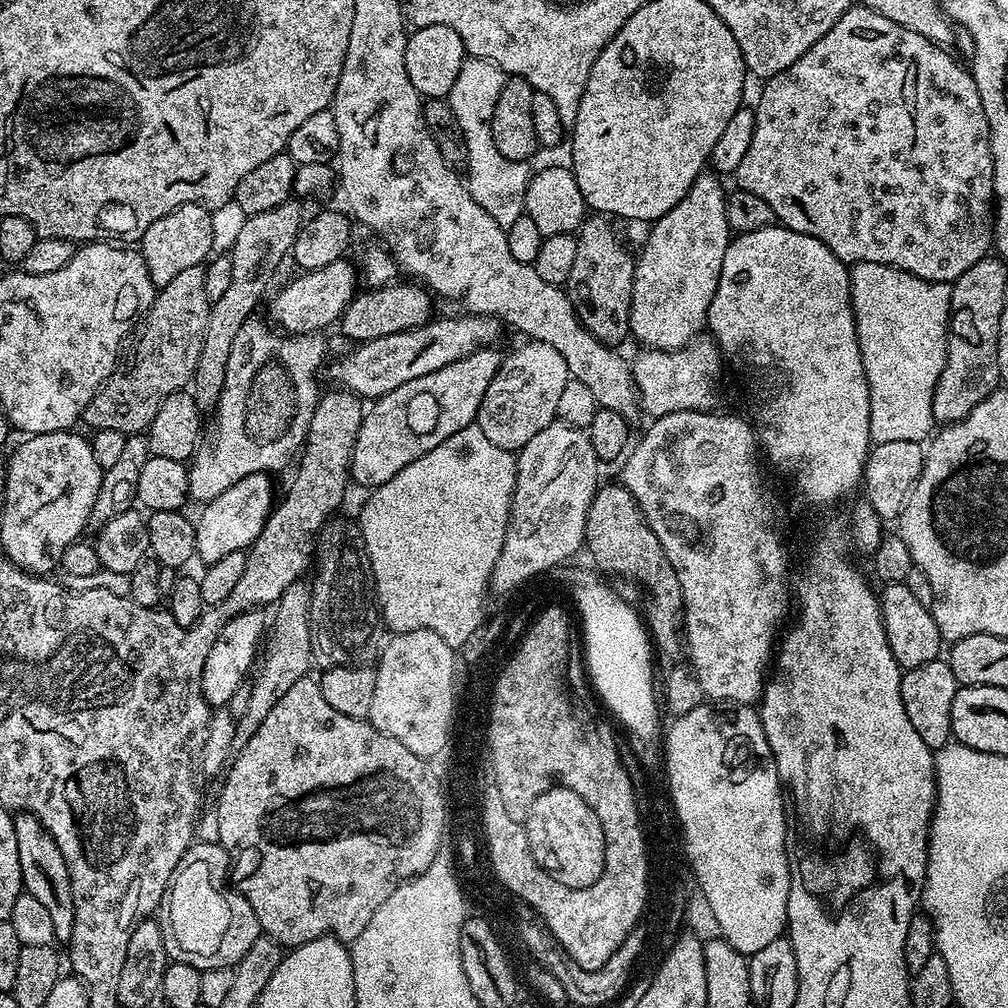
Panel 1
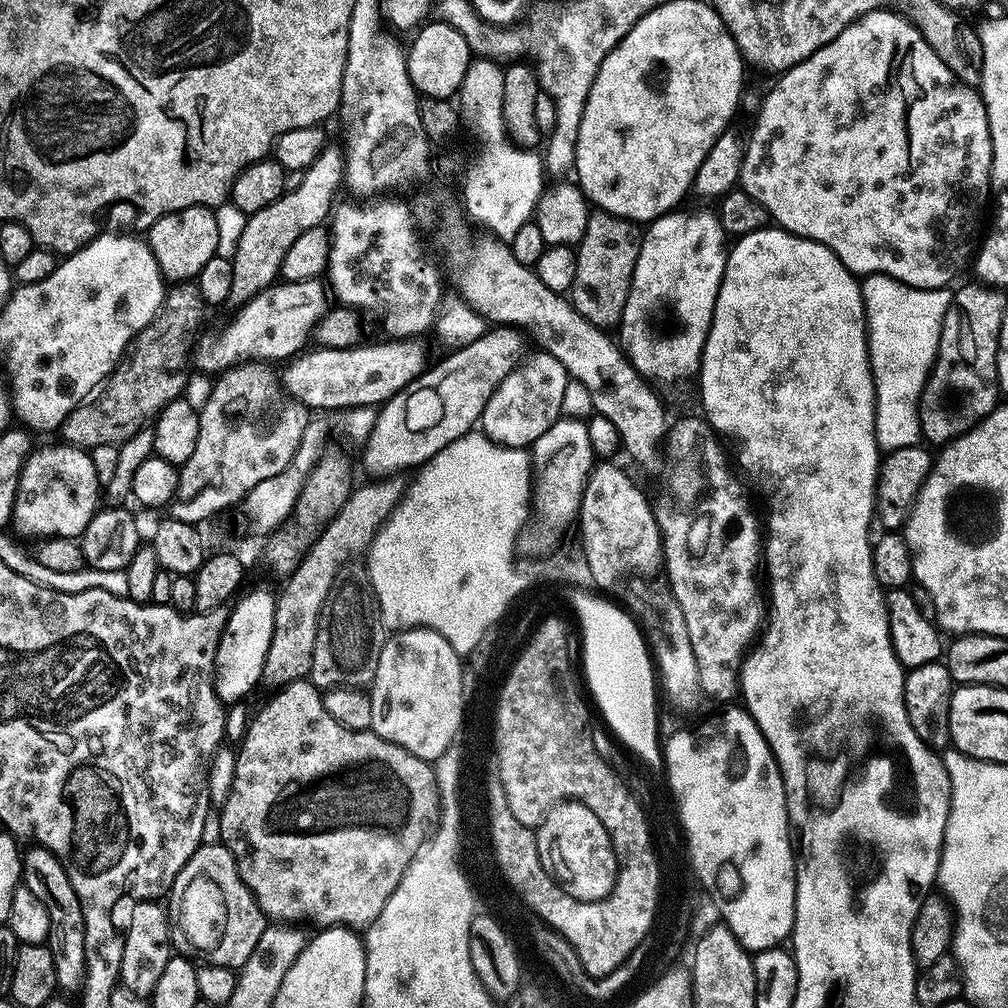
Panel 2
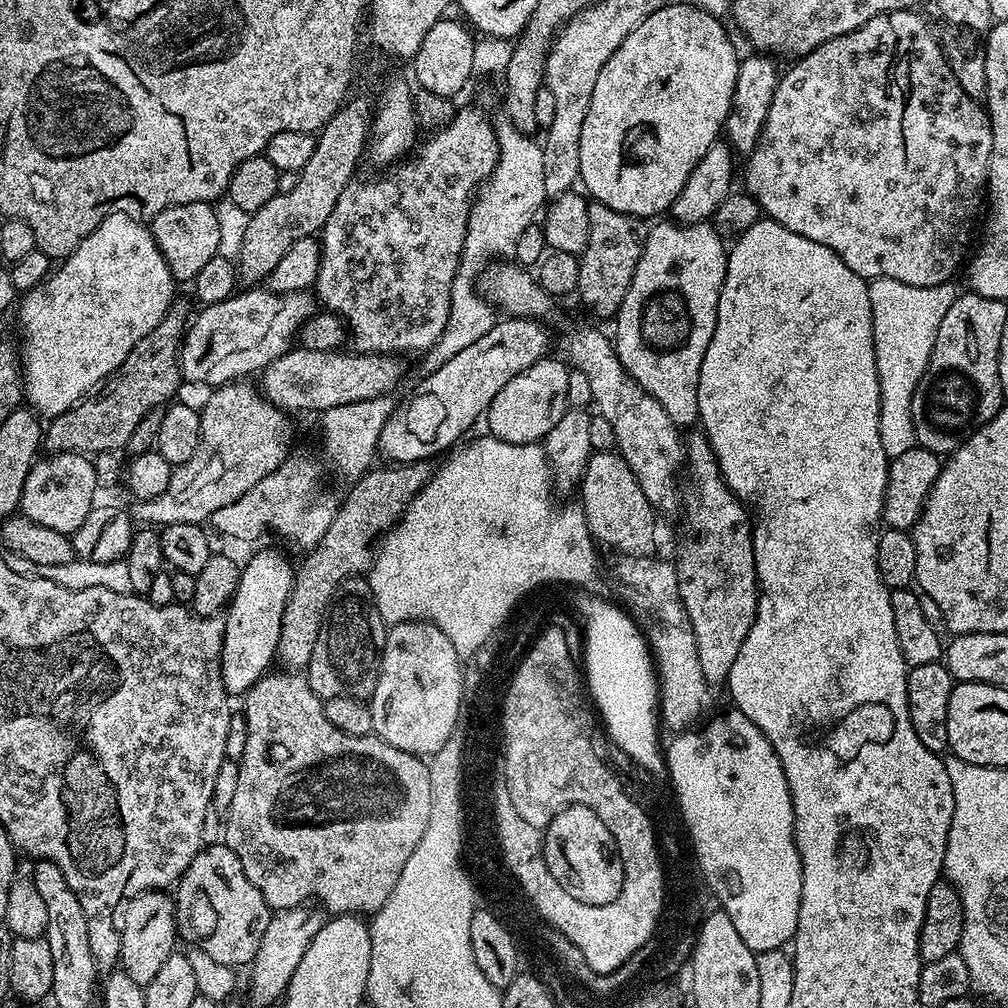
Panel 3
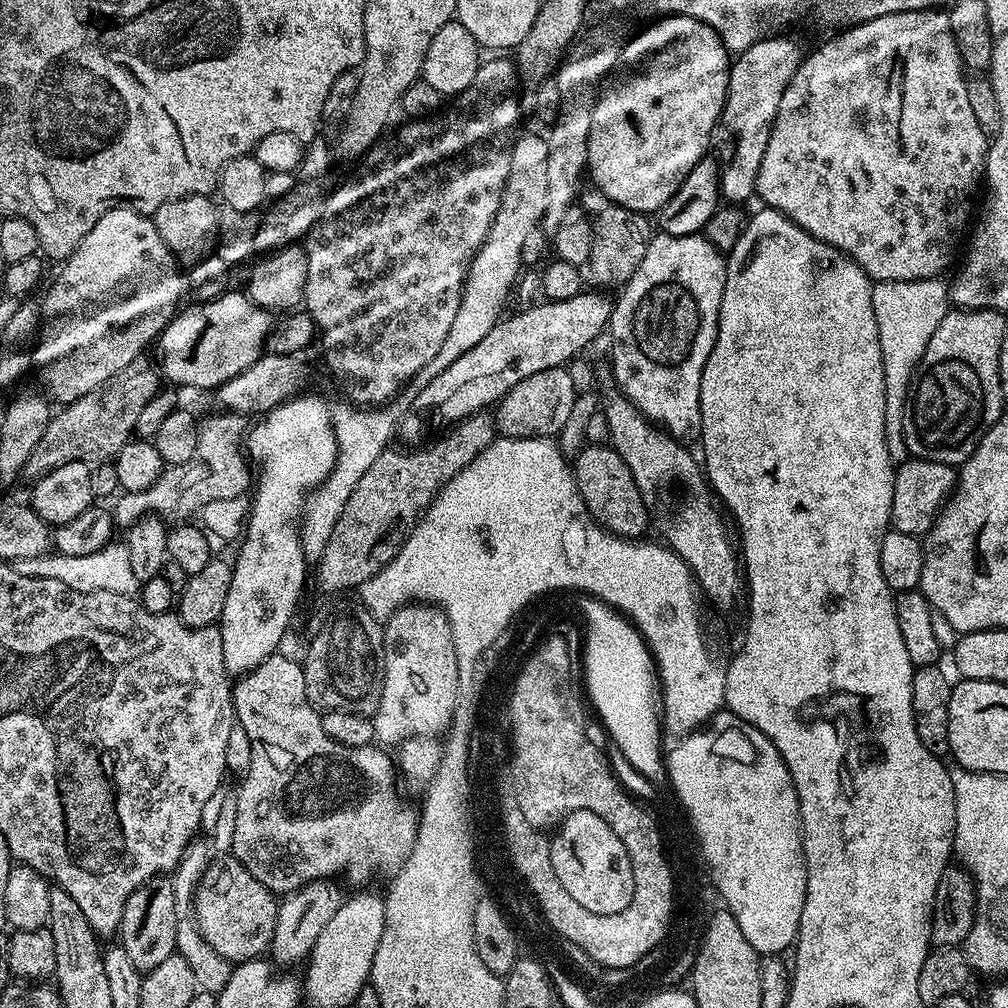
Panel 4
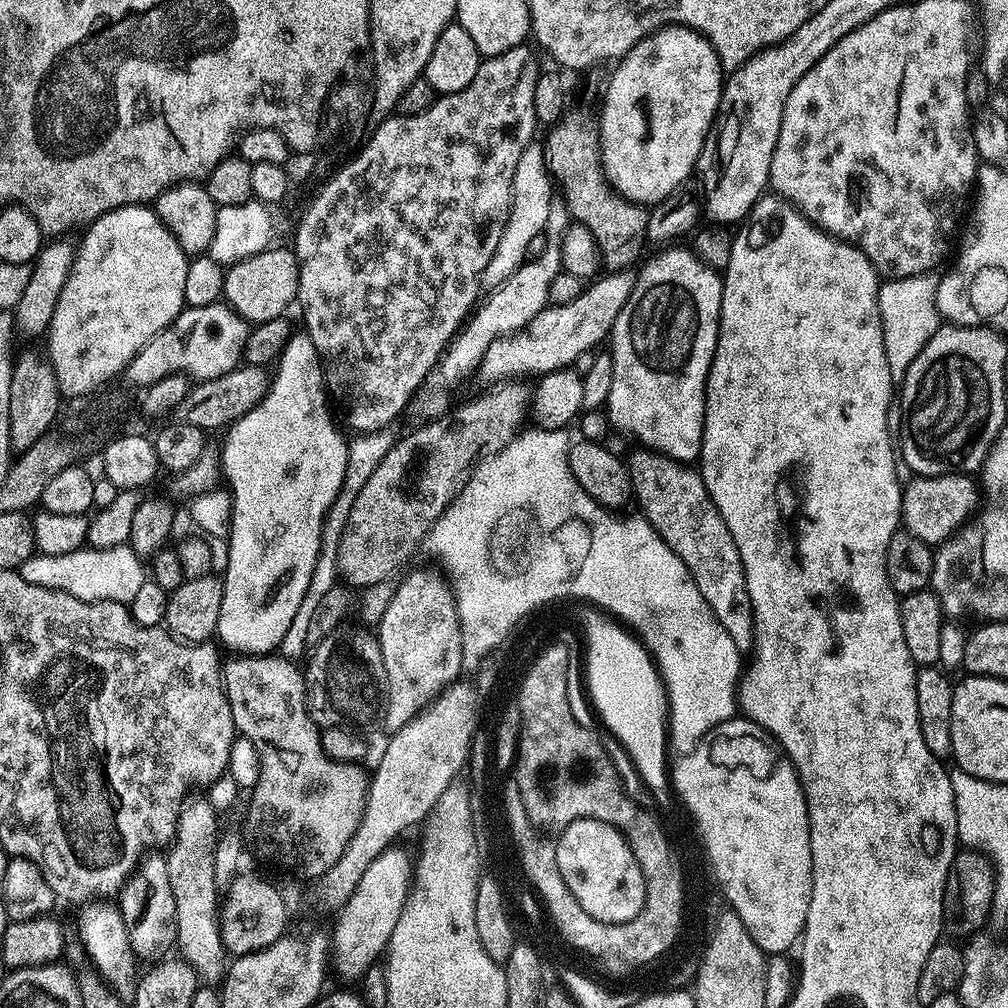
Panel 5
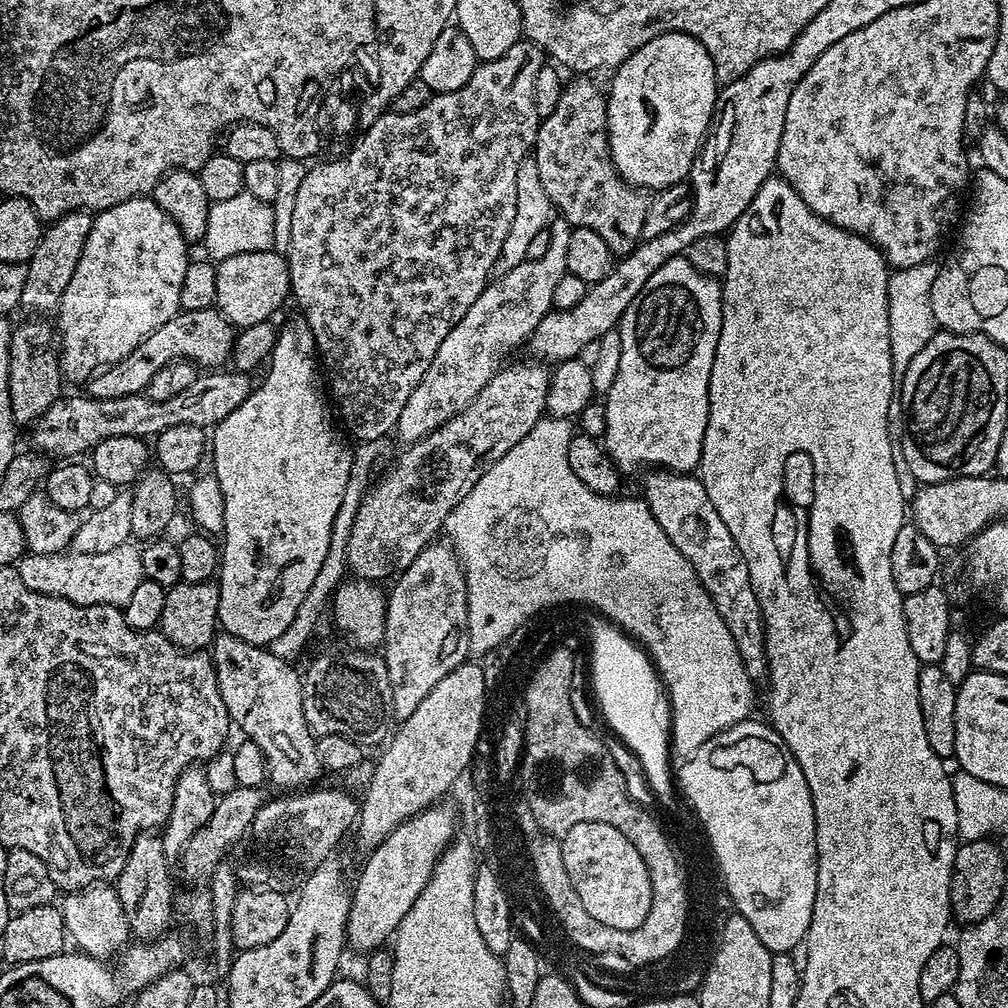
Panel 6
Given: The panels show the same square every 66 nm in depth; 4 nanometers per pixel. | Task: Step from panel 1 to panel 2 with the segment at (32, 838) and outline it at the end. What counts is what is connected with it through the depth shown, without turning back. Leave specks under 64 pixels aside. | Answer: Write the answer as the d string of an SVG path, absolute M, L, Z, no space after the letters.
M31 847L23 849L20 862L23 887L35 894L38 902L46 906L46 914L50 914L50 934L46 943L54 958L57 985L61 989L79 989L84 979L84 919L78 894L74 886L70 886L70 878L59 858L49 848Z

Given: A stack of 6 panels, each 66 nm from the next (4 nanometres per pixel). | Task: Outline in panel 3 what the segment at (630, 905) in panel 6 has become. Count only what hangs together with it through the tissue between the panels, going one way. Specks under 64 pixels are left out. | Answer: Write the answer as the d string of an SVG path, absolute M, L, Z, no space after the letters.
M571 804L569 808L563 808L547 824L542 835L544 838L546 866L550 870L550 874L554 874L558 886L562 886L562 890L566 890L566 894L570 894L570 898L594 906L609 904L618 898L624 881L622 858L619 850L616 849L616 843L610 834L610 830L606 826L602 826L602 818L598 818L598 814L594 814L594 810L590 810L581 804Z

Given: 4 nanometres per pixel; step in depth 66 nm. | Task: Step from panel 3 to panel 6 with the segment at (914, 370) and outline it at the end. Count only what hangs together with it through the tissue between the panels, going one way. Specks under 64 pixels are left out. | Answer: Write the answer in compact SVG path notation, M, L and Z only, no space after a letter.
M936 262L919 264L893 271L888 278L888 318L890 320L890 358L893 377L902 378L914 362L914 354L930 342L938 331L932 309L932 287L938 278L941 265Z

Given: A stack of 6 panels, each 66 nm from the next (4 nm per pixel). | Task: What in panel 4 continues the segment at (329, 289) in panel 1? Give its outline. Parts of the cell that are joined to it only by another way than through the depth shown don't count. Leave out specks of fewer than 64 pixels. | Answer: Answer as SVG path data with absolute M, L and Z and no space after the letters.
M229 290L218 298L203 302L192 302L181 307L172 321L165 326L158 337L160 364L158 371L165 381L181 384L184 388L208 388L215 390L230 378L242 374L256 360L259 360L268 343L268 336L274 327L274 316L269 309L260 308L243 291Z

